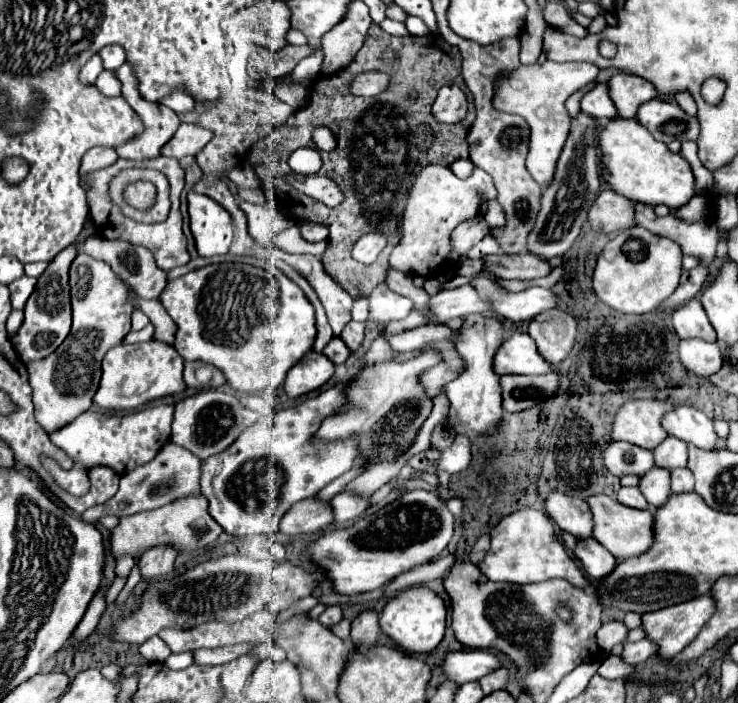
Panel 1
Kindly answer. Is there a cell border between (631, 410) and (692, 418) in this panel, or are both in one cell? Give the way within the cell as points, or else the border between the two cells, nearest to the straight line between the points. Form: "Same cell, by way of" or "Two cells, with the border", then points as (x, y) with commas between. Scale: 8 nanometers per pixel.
Two cells, with the border (667, 436), (666, 431), (664, 431), (664, 428), (661, 426), (661, 418), (663, 417), (664, 413), (671, 411), (673, 409), (673, 406)

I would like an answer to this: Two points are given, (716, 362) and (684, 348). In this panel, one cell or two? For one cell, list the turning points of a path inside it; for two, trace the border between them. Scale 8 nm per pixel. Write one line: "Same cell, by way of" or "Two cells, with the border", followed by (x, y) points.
Same cell, by way of (711, 365)

